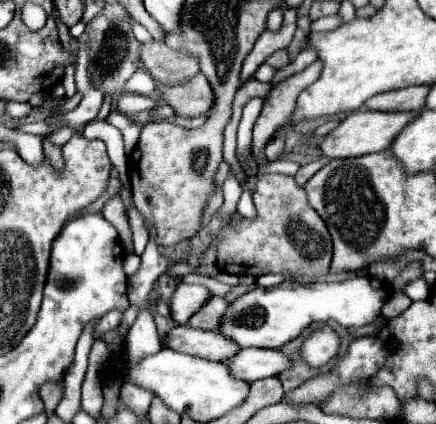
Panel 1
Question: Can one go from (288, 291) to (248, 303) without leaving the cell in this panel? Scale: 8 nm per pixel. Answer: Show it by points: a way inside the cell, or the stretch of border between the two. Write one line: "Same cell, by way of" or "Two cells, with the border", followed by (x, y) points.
Same cell, by way of (258, 296)

